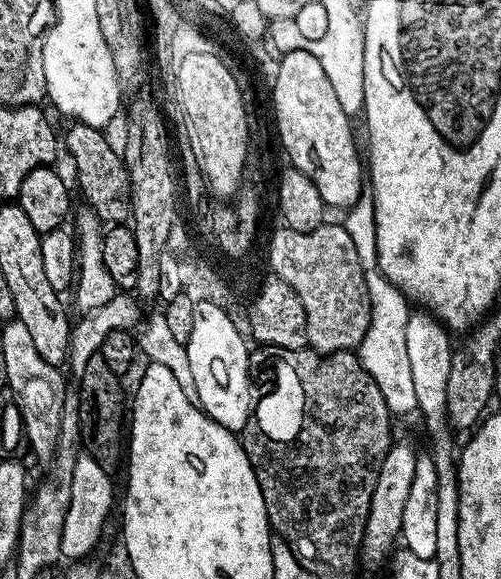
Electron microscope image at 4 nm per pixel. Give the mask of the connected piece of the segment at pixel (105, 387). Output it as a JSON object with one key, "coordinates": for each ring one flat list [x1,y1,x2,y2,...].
{"coordinates":[[96,353,87,359,83,371,79,374,81,389,77,393,79,399,79,423,81,424,81,444,84,452,103,471,112,474,117,464,123,461,123,425,121,420,127,417,127,397,125,401,125,389,122,378,107,367,107,362,103,360,103,355]]}

